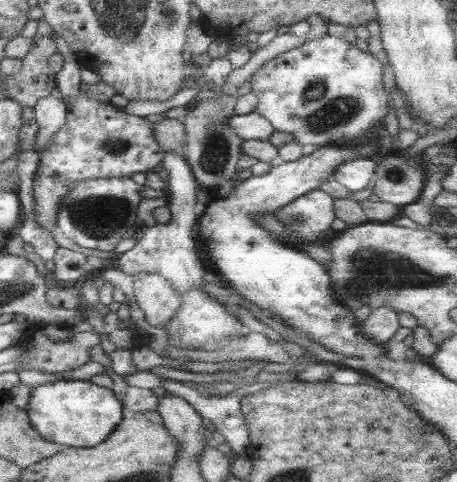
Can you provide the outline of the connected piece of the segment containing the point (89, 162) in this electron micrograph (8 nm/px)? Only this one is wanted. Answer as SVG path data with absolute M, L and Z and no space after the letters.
M52 33L56 53L62 57L62 66L55 73L55 90L65 104L64 122L56 130L49 143L38 154L38 164L31 179L34 198L34 218L42 230L50 233L55 222L61 198L77 182L92 178L129 177L136 172L153 172L160 168L163 151L153 137L153 126L136 115L124 113L108 102L85 97L78 88L81 66L72 50L60 36Z

